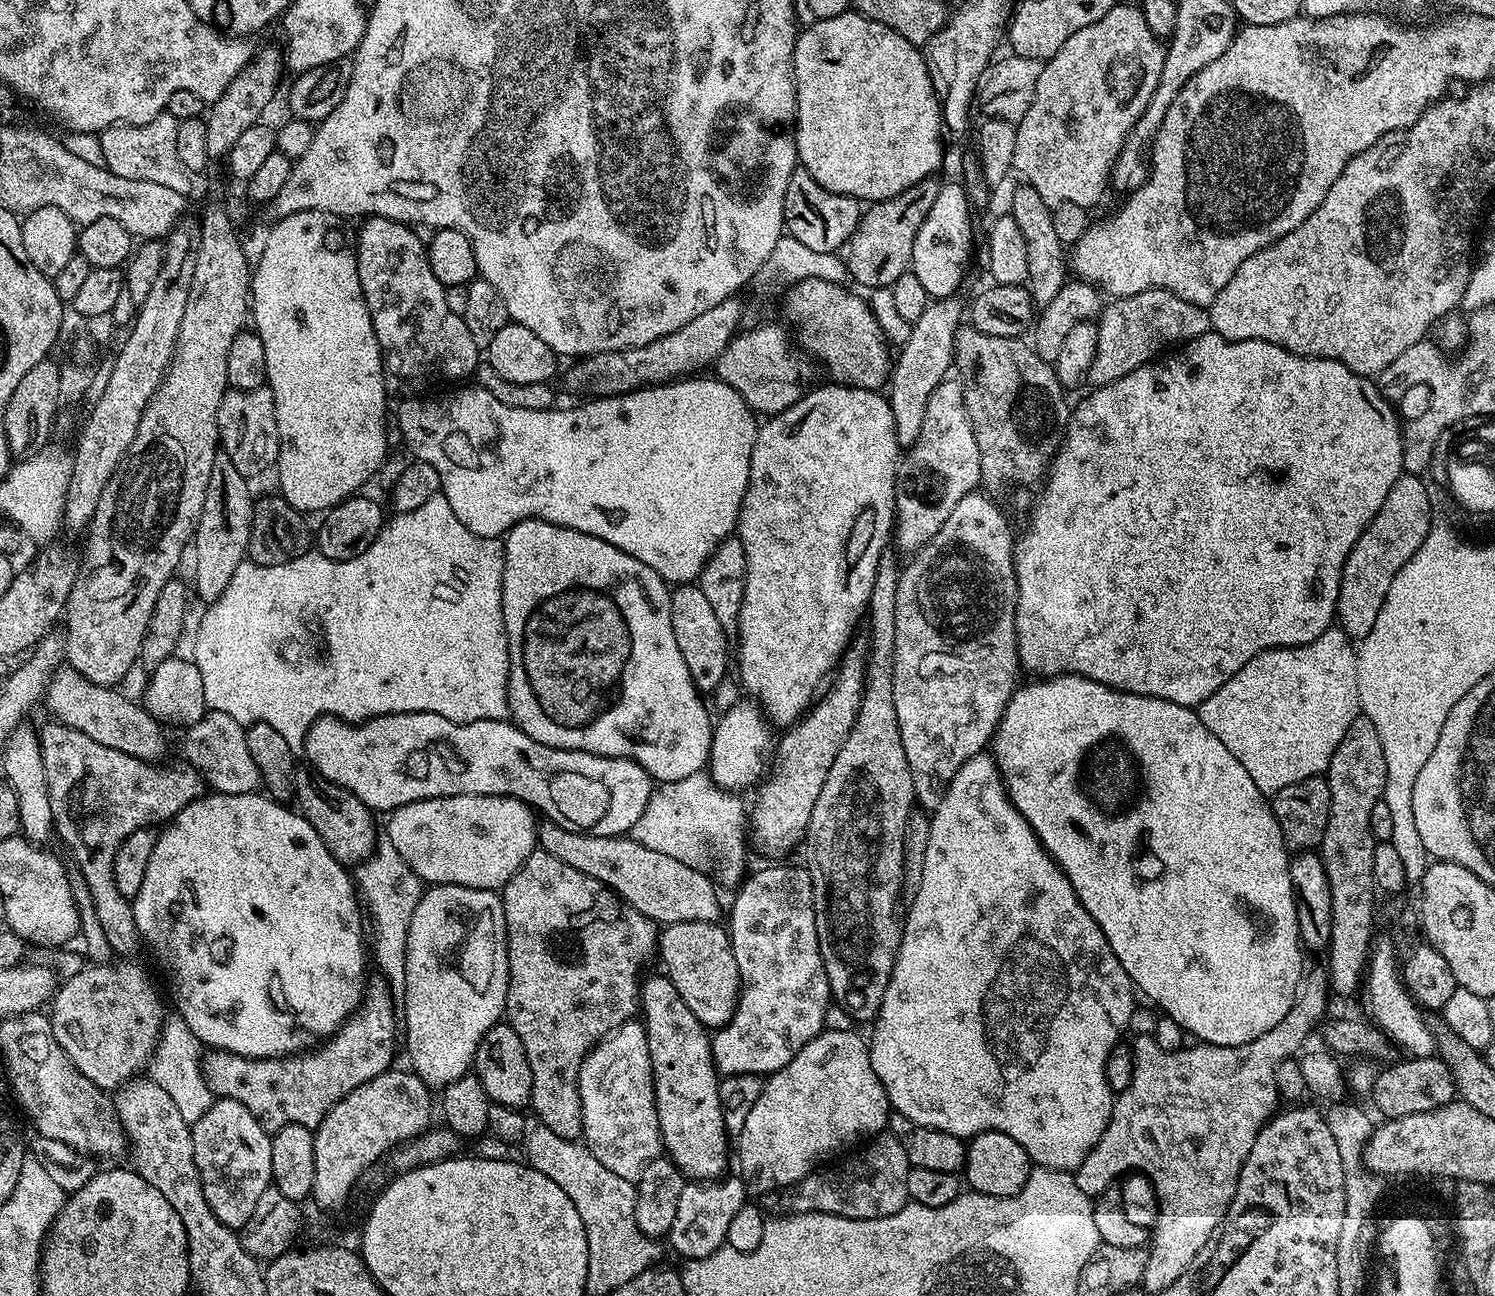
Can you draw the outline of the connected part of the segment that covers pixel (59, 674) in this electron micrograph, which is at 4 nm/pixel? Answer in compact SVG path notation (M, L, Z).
M61 666L48 683L46 705L59 723L82 730L86 738L94 738L94 742L102 742L102 746L110 746L110 750L122 750L122 754L130 754L139 760L163 761L166 741L161 721L150 715L143 703L136 701L135 704L130 697L116 691L120 690L90 682L72 668Z

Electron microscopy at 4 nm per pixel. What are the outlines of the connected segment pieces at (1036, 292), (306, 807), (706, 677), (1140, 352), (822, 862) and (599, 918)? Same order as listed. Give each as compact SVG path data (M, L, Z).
M1017 183L1012 192L1012 208L1010 214L1014 222L1018 222L1018 230L1022 230L1022 238L1026 238L1026 262L1028 263L1028 278L1026 287L1032 293L1032 302L1037 309L1045 308L1058 295L1058 290L1066 282L1066 245L1054 234L1052 208L1042 202L1038 190L1029 184Z
M311 766L297 767L296 777L294 778L295 803L301 816L305 816L318 830L322 842L334 854L334 858L345 866L355 866L360 864L372 853L372 848L376 845L378 829L372 819L374 813L354 794L350 794L342 786L330 782L318 770Z
M699 583L677 584L671 589L672 629L674 639L678 641L678 650L682 650L682 659L690 670L690 678L701 694L711 694L718 682L726 679L728 666L728 636L726 628L718 622L713 607L702 594Z
M1161 288L1142 290L1133 296L1122 296L1108 303L1103 305L1098 317L1098 346L1087 375L1087 379L1093 380L1096 386L1109 384L1144 364L1151 364L1173 346L1183 346L1189 340L1198 339L1212 326L1208 308L1200 308L1194 302L1186 302L1186 298L1178 298L1178 294Z
M886 550L878 558L874 590L870 590L866 613L868 665L858 718L854 718L854 730L850 730L850 738L842 742L842 750L838 750L838 758L834 758L834 766L830 766L826 782L822 782L822 791L818 794L818 802L814 802L806 833L806 867L814 890L816 929L826 978L832 991L832 1000L856 1022L875 1021L900 949L902 924L899 919L896 921L896 903L900 900L900 888L905 887L904 843L908 819L916 804L910 762L906 762L906 750L902 750L898 713L894 710L894 598L898 598L898 582L902 571L901 561L896 561L895 555L895 551Z
M533 850L522 862L522 866L511 878L504 883L502 889L504 901L504 917L506 918L506 930L508 931L508 993L504 1003L504 1016L506 1022L522 1038L522 1050L526 1050L526 1062L530 1062L530 1074L532 1075L532 1098L530 1108L536 1111L535 1119L546 1126L546 1130L554 1130L558 1138L579 1141L581 1139L584 1123L582 1122L582 1102L580 1101L580 1067L582 1062L592 1051L593 1046L600 1043L619 1024L625 1024L633 1019L640 1008L640 989L642 987L642 975L640 971L648 959L655 957L658 952L658 925L655 920L646 918L638 910L634 910L624 900L620 899L611 888L602 882L582 874L582 870L574 870L574 866L566 866L566 862L558 862L554 854L546 854L539 850Z

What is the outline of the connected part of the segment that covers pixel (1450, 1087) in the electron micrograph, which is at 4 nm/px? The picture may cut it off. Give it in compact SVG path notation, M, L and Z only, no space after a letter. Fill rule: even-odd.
M1415 1056L1404 1058L1389 1068L1384 1068L1375 1073L1375 1080L1370 1091L1370 1098L1376 1103L1376 1108L1381 1112L1381 1117L1395 1118L1409 1116L1419 1112L1429 1112L1441 1108L1443 1104L1453 1103L1457 1095L1456 1085L1452 1083L1450 1070L1444 1061L1431 1056Z

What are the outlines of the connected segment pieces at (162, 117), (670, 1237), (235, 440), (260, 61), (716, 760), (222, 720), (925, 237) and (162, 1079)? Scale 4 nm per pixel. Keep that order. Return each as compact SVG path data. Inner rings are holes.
M165 110L145 124L115 124L112 128L105 128L98 136L103 166L122 178L158 182L159 185L170 186L172 190L187 193L190 173L182 166L182 162L178 162L178 149L174 146L179 125L180 121Z
M736 1174L730 1176L685 1183L682 1198L678 1198L678 1211L674 1218L674 1226L670 1226L666 1237L667 1243L672 1243L673 1250L678 1255L684 1256L685 1261L697 1260L725 1247L724 1239L726 1230L730 1230L730 1221L746 1203L743 1180Z
M266 386L254 390L233 388L225 392L218 406L218 430L220 431L220 448L238 466L246 478L253 478L259 472L273 467L280 453L278 422L274 410L274 394Z
M276 47L260 49L253 55L248 63L230 86L223 91L222 95L210 106L205 117L206 128L206 152L210 160L220 160L227 157L228 152L238 142L239 135L250 126L259 123L266 108L271 104L280 78L284 75L284 56Z
M748 698L741 699L740 703L722 713L719 719L712 730L712 751L708 753L706 768L718 787L740 794L743 788L761 783L774 752L773 729L760 705Z
M205 711L198 722L187 725L183 733L183 759L201 773L209 789L226 794L250 794L261 787L260 771L246 746L245 725L230 714Z
M941 183L938 198L934 206L930 206L930 214L926 214L926 222L922 222L922 230L918 230L918 238L914 238L910 265L918 282L926 286L929 297L955 296L961 291L960 283L972 260L972 211L974 208L963 183Z
M178 1014L165 1015L164 1024L160 1027L160 1039L156 1042L156 1051L150 1057L150 1078L158 1082L158 1086L162 1086L166 1094L170 1094L174 1106L190 1126L198 1118L202 1118L206 1110L210 1110L214 1097L204 1077L202 1045Z

